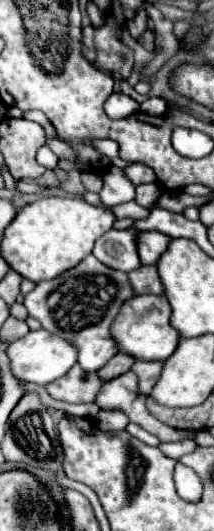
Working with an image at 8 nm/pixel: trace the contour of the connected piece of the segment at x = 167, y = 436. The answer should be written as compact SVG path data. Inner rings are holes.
M126 372L118 378L104 382L100 396L96 398L100 408L120 408L128 414L128 418L140 424L144 430L156 434L162 442L178 442L184 438L194 438L196 432L174 430L162 422L158 422L146 408L146 396L138 390L138 376L134 372Z

